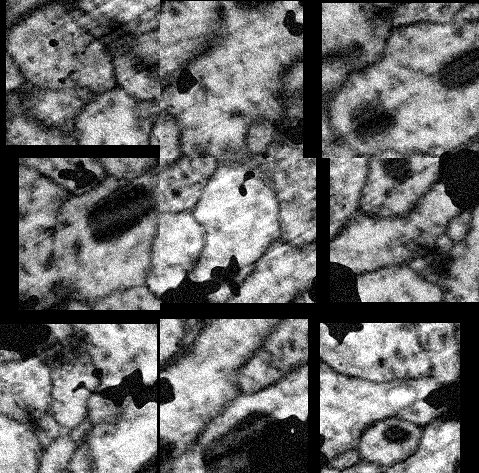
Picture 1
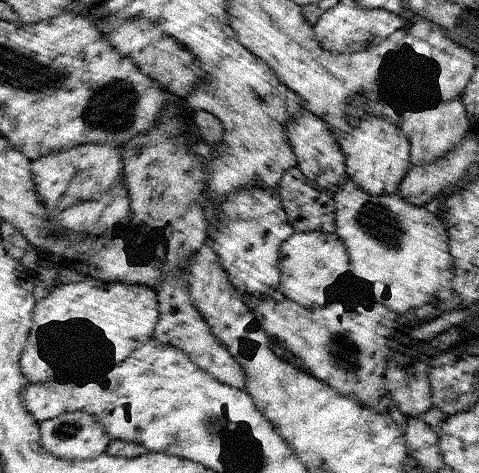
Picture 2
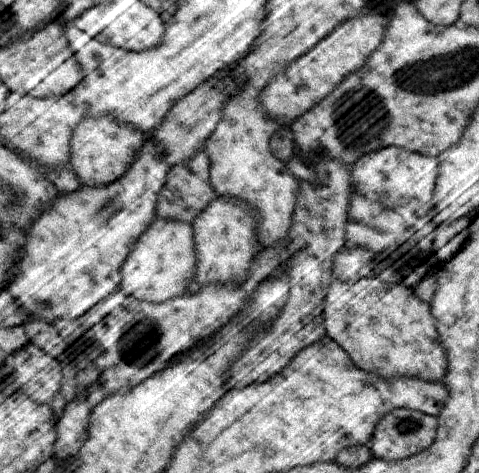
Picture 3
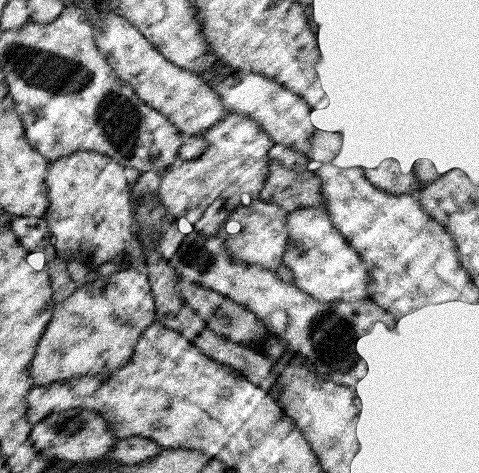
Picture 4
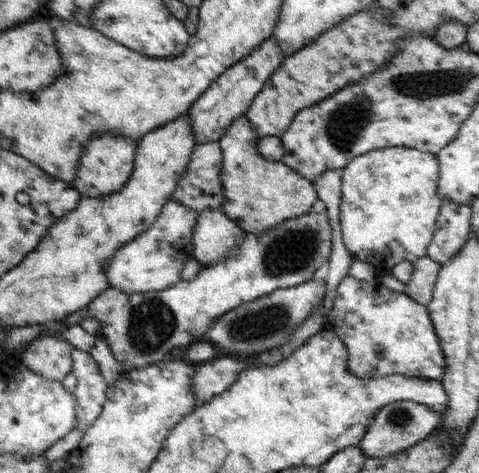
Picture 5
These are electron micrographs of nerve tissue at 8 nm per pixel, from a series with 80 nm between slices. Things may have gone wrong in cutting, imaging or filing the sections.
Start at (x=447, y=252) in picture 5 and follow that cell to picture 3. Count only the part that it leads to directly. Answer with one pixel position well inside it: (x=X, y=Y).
(x=449, y=239)

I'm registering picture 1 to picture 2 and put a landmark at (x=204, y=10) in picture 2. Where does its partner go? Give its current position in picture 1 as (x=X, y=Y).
(x=258, y=26)

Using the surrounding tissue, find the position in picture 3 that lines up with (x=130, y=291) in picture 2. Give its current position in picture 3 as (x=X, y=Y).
(x=346, y=293)

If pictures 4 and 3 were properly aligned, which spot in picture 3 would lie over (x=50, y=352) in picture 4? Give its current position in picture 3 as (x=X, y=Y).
(x=429, y=353)

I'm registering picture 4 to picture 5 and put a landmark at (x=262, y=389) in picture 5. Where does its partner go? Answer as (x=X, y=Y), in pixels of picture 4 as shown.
(x=226, y=379)

